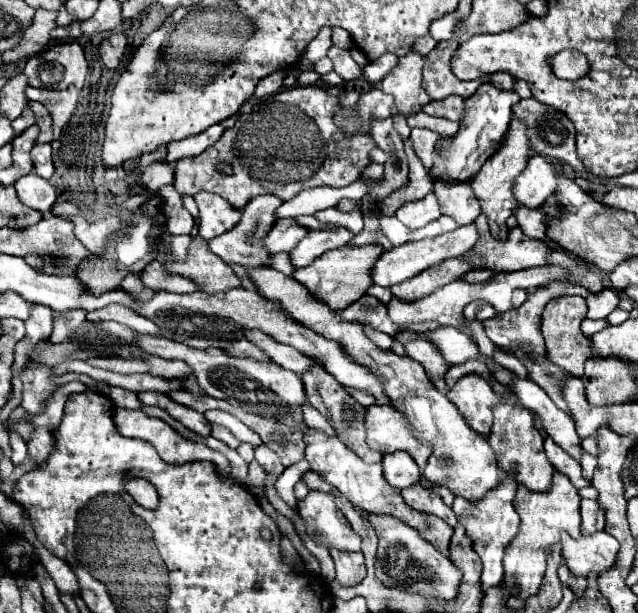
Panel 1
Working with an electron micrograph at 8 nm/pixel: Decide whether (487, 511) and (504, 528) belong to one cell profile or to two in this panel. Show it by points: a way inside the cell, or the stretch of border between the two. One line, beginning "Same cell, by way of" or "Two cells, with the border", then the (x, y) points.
Same cell, by way of (497, 518)

